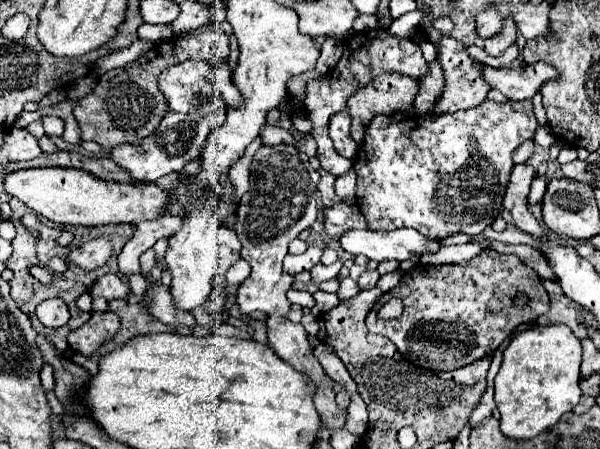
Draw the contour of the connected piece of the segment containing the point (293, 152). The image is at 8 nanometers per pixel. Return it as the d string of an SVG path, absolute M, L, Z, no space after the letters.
M287 143L261 147L253 155L249 171L251 187L241 199L235 233L243 245L241 257L247 259L251 265L251 275L239 285L235 301L239 303L243 315L249 315L253 311L263 311L267 315L268 330L275 331L268 332L268 344L283 361L309 377L315 387L313 403L327 429L343 429L347 411L341 411L337 407L333 383L327 379L321 363L315 359L303 325L287 319L291 303L285 293L291 289L293 277L283 271L283 257L287 255L289 241L293 241L301 231L311 229L317 219L317 199L313 191L317 191L319 173L309 165L309 157L305 153L299 153L293 145Z

